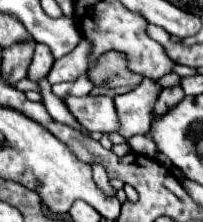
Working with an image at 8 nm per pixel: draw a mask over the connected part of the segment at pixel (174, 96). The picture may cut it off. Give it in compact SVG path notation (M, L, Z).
M180 85L178 87L170 87L170 89L162 89L162 93L158 95L154 113L156 115L164 115L168 109L172 109L174 105L178 105L182 99L184 99L184 91L182 91Z

